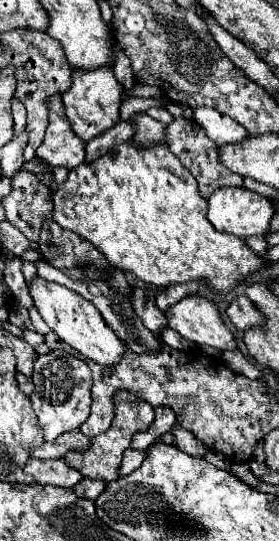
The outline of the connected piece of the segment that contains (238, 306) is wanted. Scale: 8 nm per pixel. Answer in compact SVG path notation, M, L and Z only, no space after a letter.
M235 297L227 307L227 315L237 329L261 325L261 321L263 321L261 313L255 309L255 305L247 297Z

